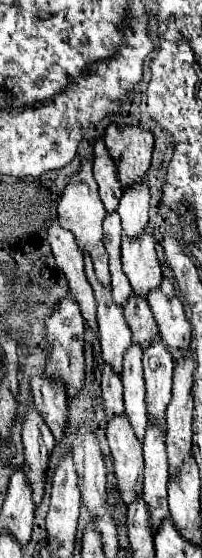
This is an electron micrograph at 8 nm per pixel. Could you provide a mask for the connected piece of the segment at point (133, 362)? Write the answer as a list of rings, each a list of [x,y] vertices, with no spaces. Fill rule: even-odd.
[[[131,343],[131,347],[125,351],[123,357],[123,387],[125,387],[125,413],[131,419],[133,431],[137,431],[137,437],[145,435],[147,425],[147,407],[145,407],[145,379],[143,379],[143,367],[141,367],[141,345]]]

